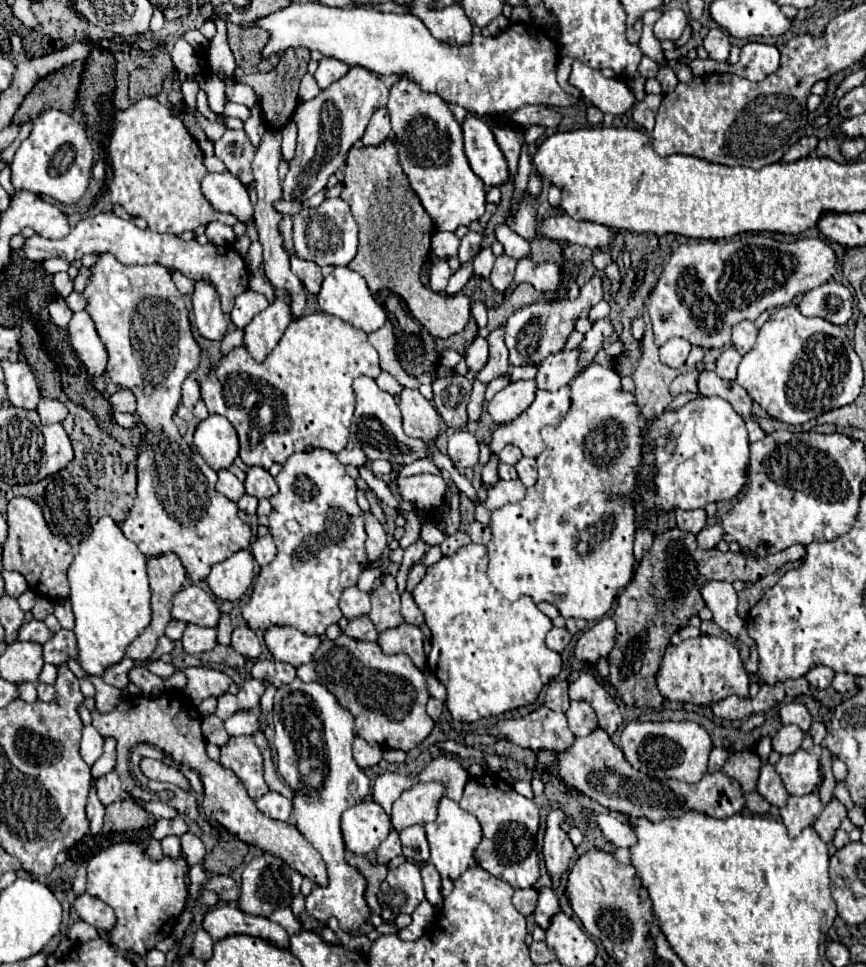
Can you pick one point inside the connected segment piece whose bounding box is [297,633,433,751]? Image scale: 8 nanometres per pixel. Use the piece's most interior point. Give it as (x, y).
(387, 694)

